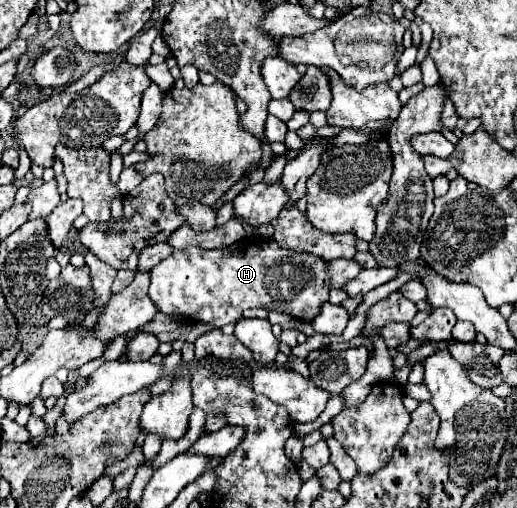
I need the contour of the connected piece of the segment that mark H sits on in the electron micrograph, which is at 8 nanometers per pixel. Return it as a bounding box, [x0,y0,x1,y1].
[148,239,328,327]

